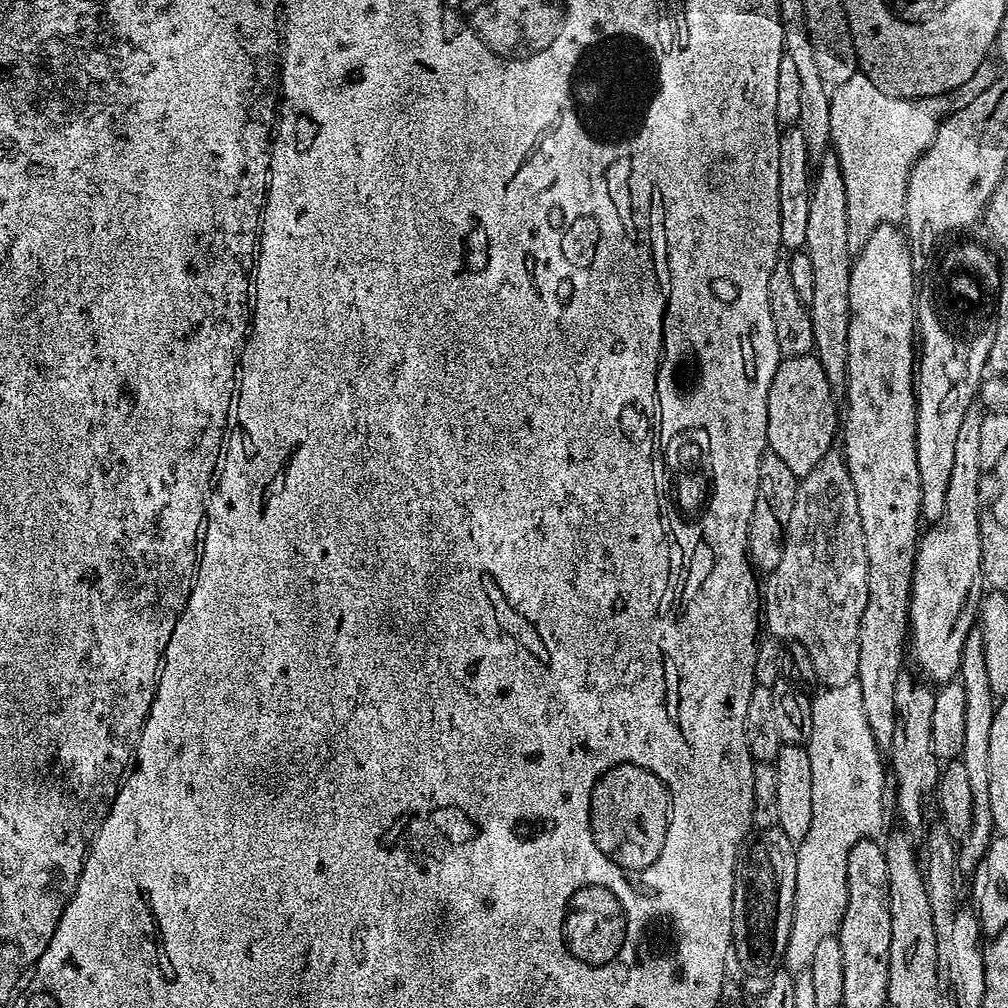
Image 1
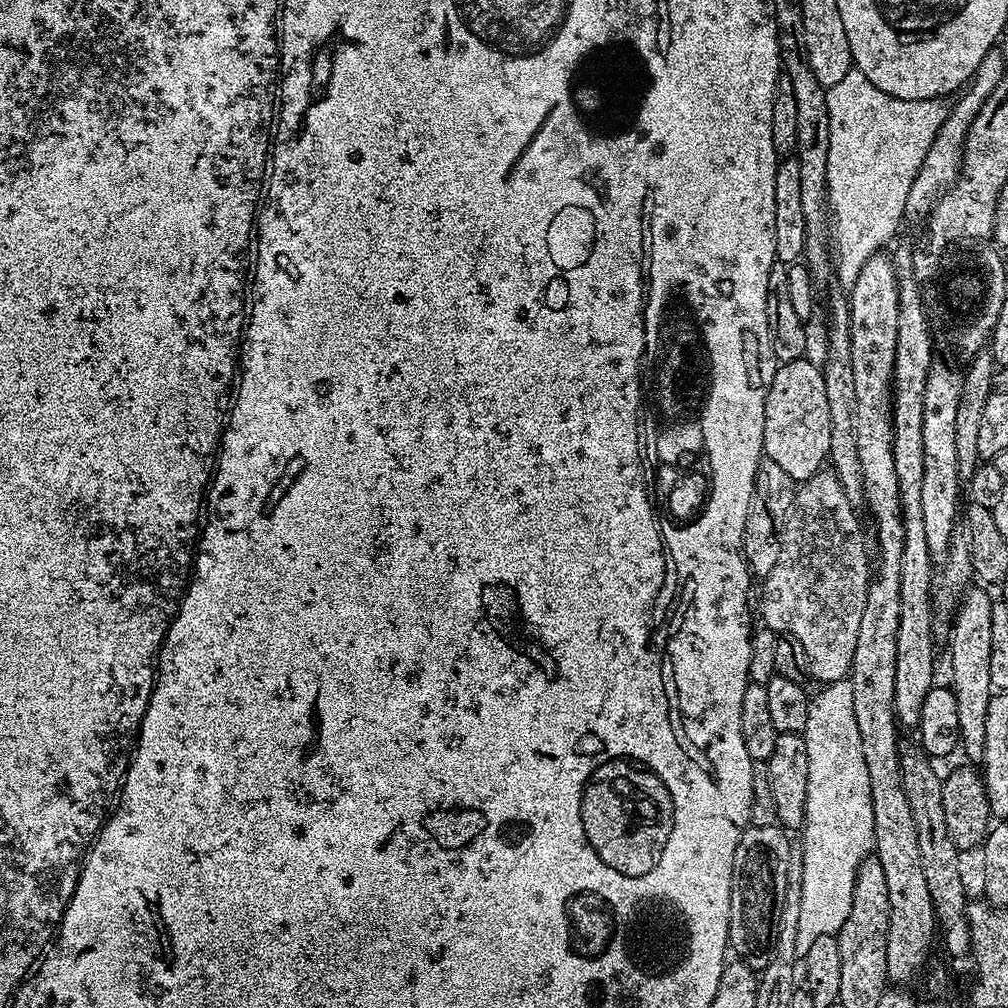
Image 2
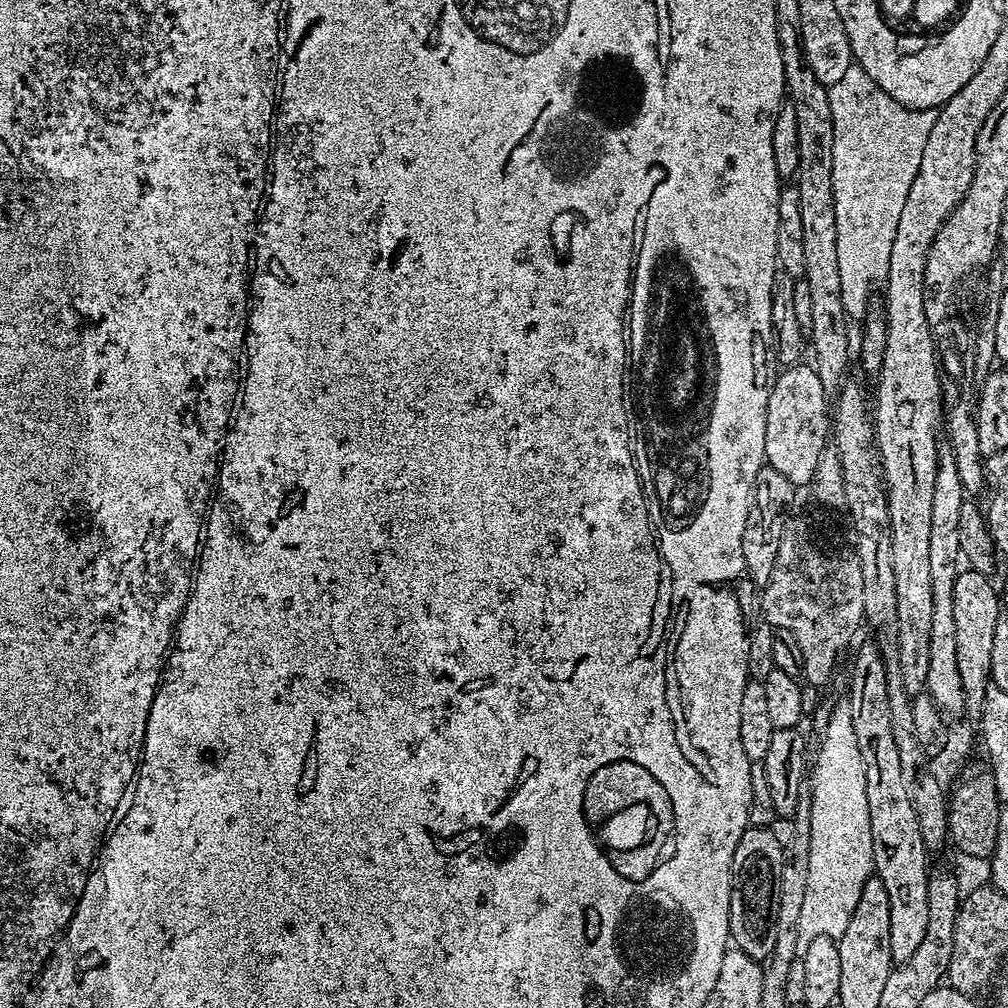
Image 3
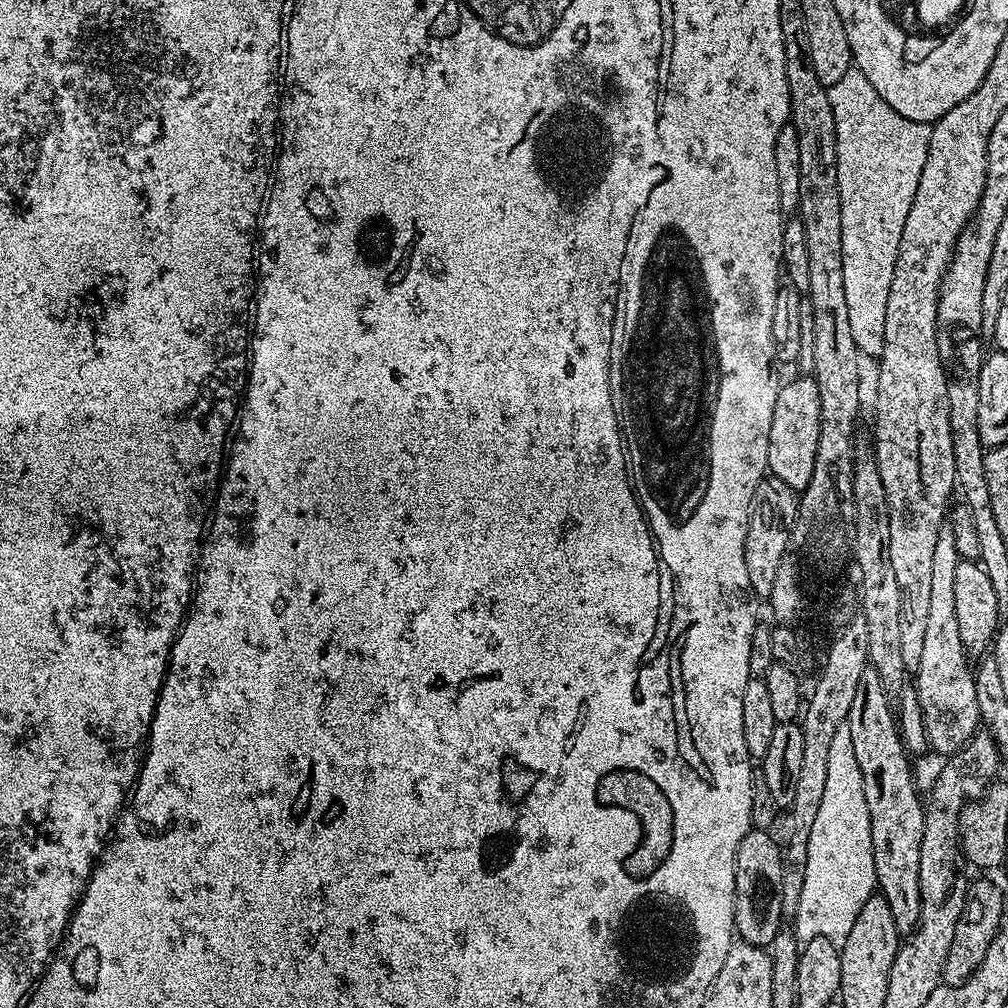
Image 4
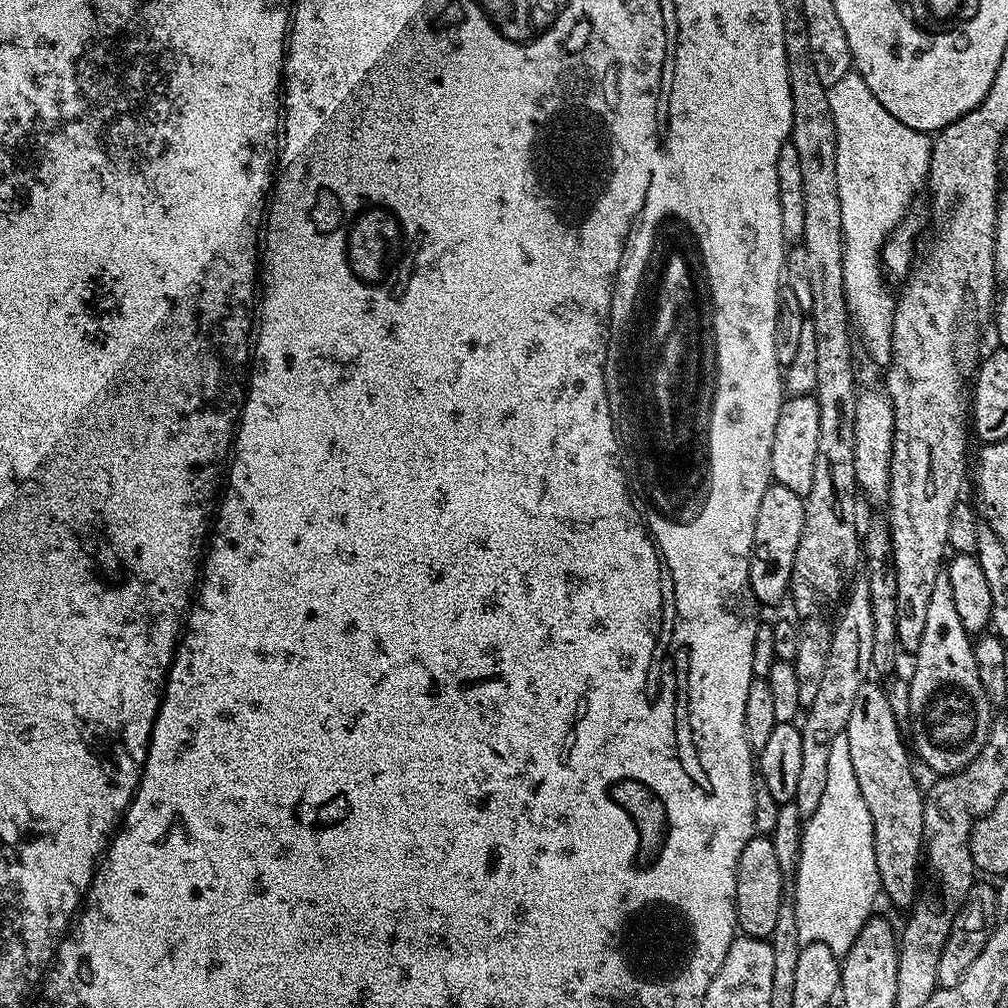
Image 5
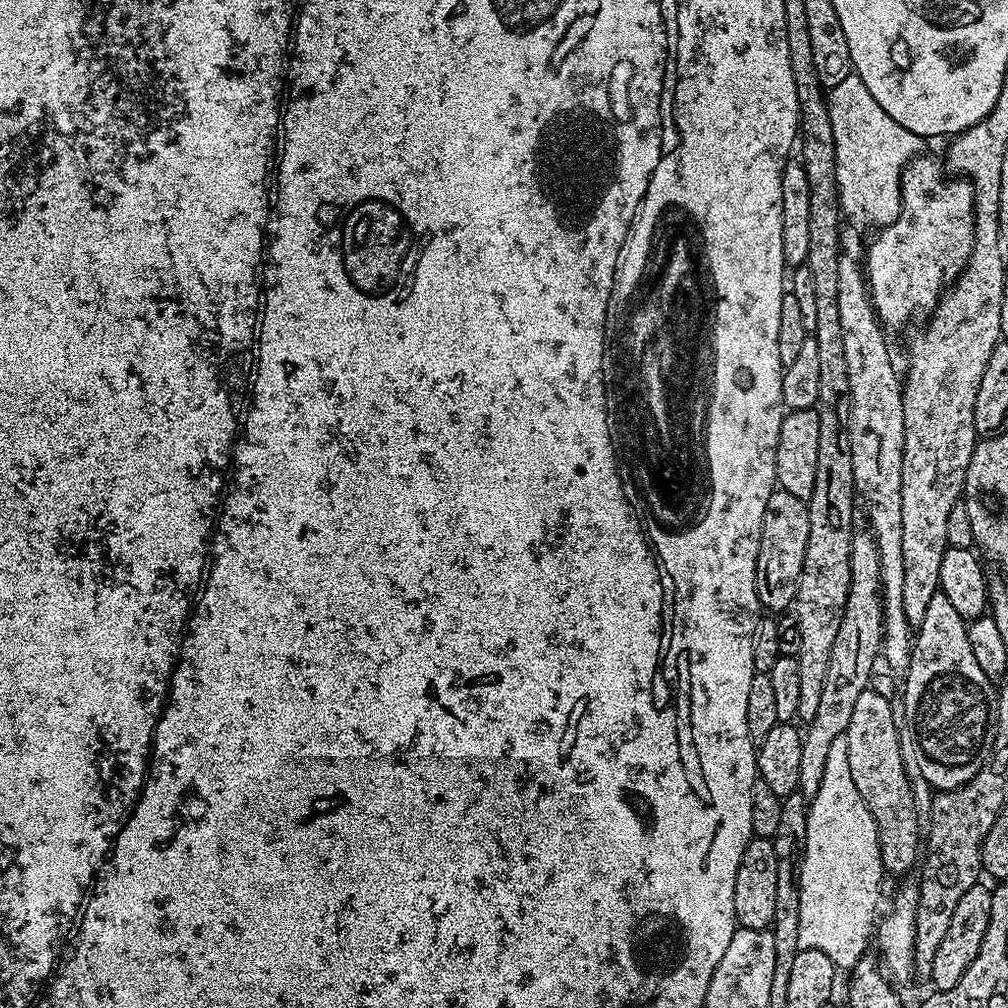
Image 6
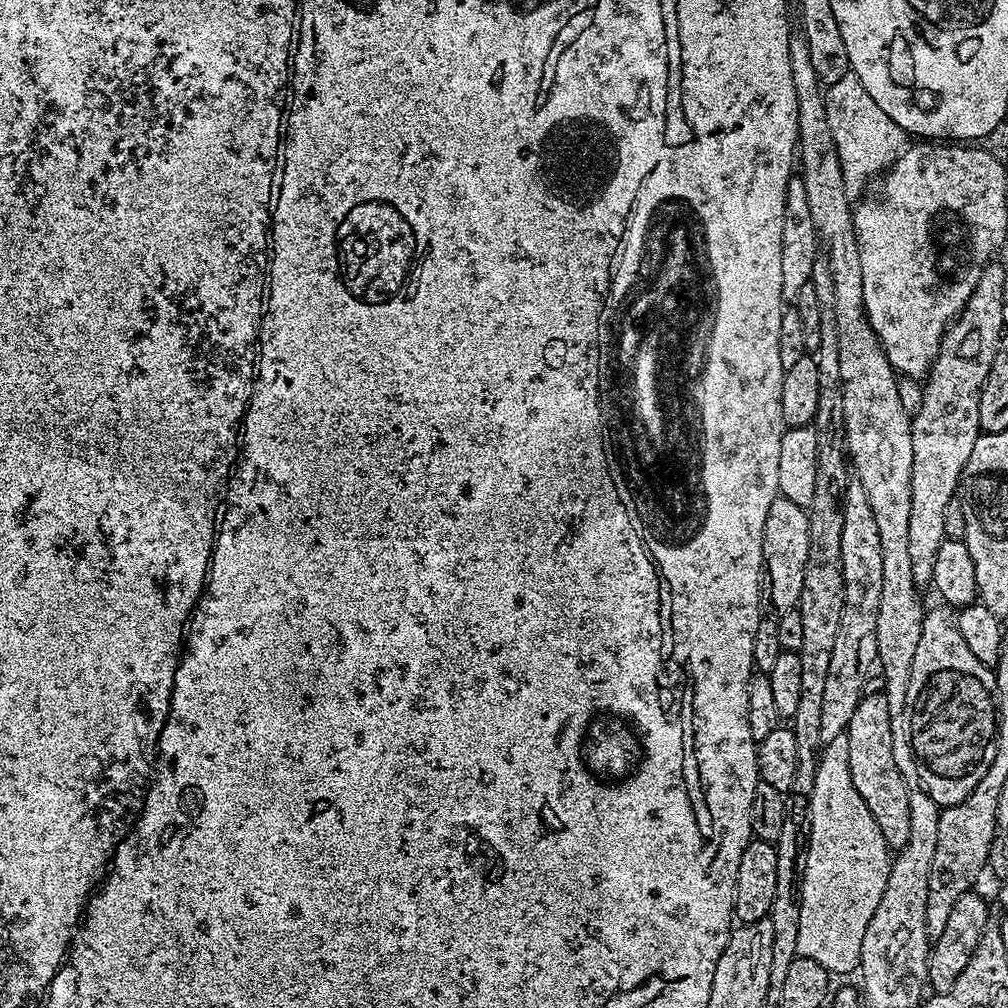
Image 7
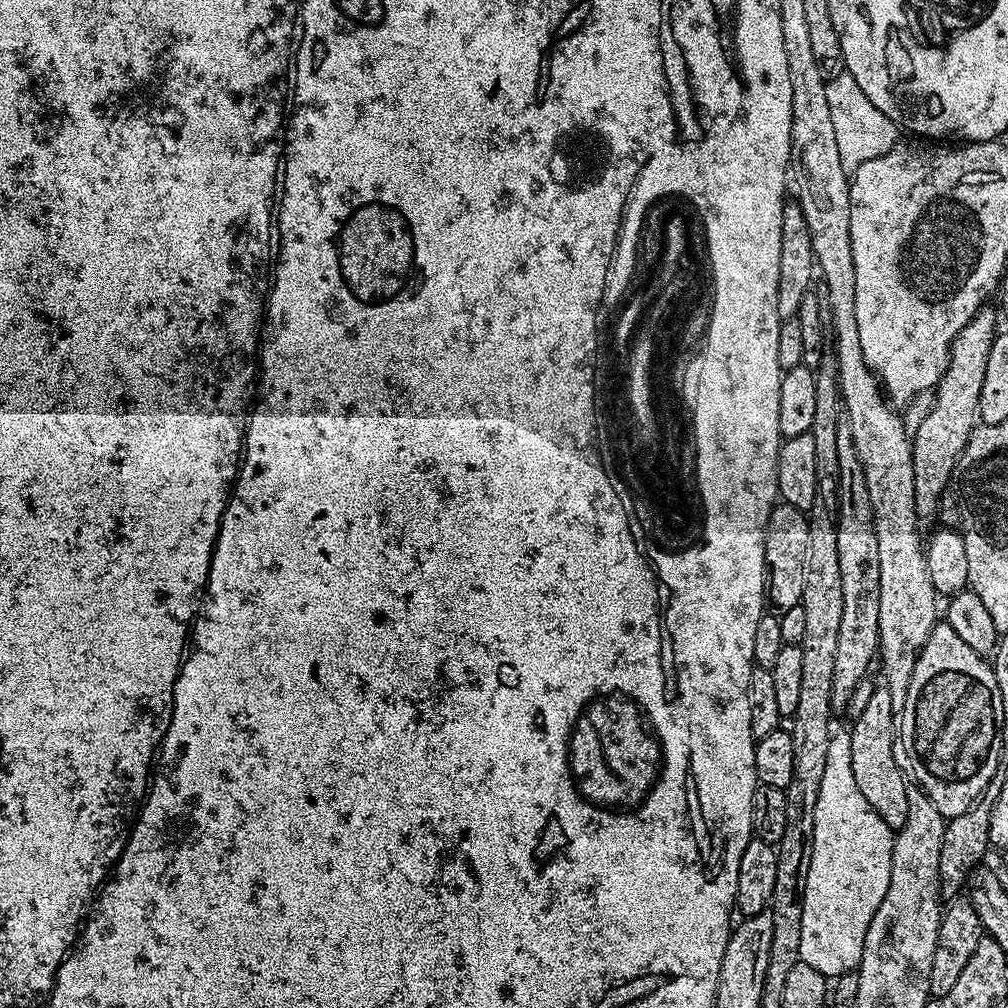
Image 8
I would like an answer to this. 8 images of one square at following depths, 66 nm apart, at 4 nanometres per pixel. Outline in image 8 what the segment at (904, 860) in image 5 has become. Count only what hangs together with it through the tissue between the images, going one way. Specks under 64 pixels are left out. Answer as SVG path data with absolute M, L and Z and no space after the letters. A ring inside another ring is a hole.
M877 686L869 700L859 705L857 712L860 713L856 721L850 725L850 763L858 790L862 790L866 802L870 802L874 814L878 814L886 826L899 830L906 822L906 810L910 810L910 802L906 802L906 772L900 769L896 761L898 724L892 712L890 690L885 686Z

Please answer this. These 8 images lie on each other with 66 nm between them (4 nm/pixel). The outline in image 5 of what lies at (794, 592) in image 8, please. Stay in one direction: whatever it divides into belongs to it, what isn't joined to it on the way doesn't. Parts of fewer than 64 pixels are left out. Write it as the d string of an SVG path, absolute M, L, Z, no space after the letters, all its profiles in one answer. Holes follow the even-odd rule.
M775 482L768 485L766 494L760 496L762 506L758 506L758 522L752 525L754 546L750 566L750 586L756 595L757 605L772 608L789 599L792 587L792 567L794 566L798 542L804 529L805 497L794 494L787 486Z

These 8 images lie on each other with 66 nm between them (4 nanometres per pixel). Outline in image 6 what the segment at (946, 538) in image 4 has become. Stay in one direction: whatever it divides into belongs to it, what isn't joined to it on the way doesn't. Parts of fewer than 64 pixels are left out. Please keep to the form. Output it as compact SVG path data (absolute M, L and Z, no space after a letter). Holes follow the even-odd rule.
M939 591L934 598L930 598L926 614L915 629L912 657L902 680L902 698L903 694L906 724L914 744L914 764L922 772L922 778L926 778L936 792L949 792L970 782L992 753L996 737L998 688L993 680L982 674L982 666L978 666L974 653L970 651L968 626L962 614L958 614L958 610L954 610L954 605L946 599L946 594Z

